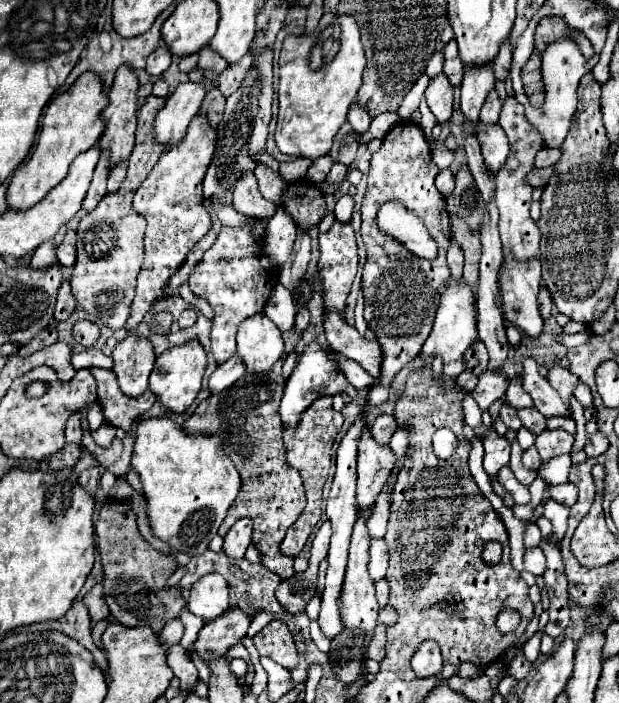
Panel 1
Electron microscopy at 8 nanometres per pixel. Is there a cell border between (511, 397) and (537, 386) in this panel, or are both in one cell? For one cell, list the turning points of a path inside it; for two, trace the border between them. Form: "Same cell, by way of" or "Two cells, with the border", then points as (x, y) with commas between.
Two cells, with the border (520, 376), (522, 387), (529, 393), (529, 396), (533, 399), (534, 407)

